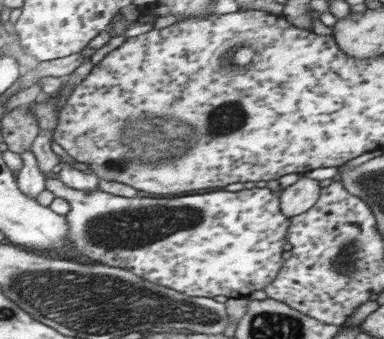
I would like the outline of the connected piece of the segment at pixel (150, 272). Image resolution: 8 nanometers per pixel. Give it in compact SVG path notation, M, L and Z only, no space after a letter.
M53 178L46 179L46 189L51 190L55 197L65 198L69 202L70 210L66 215L66 219L70 225L75 250L95 262L105 263L109 267L127 269L127 271L133 272L135 276L174 289L174 291L183 293L187 297L214 298L222 295L232 299L247 298L254 291L265 290L267 286L274 282L275 278L278 278L281 265L286 264L285 259L283 259L283 245L287 243L287 237L289 236L290 218L283 215L281 211L280 197L274 195L265 184L258 184L252 189L242 189L241 191L213 191L213 193L201 193L201 195L179 195L179 197L169 197L169 199L167 197L145 197L143 194L136 197L121 197L103 192L100 189L86 192L76 190L61 180Z

